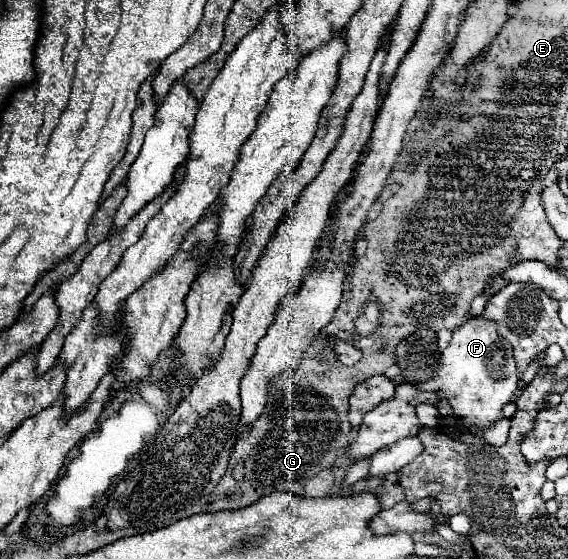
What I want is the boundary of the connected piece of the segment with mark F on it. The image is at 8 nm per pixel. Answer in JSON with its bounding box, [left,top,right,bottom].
[416,315,518,429]

